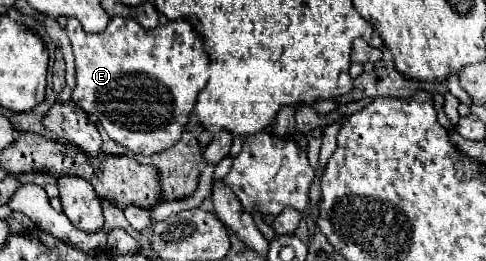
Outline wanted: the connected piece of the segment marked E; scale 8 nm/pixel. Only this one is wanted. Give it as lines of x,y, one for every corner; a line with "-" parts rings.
113,16
101,34
87,34
77,20
69,20
65,30
73,46
77,68
77,86
71,100
83,108
89,118
109,134
111,140
125,146
133,154
149,156
171,148
181,138
189,114
193,112
197,92
207,82
209,58
205,42
191,30
191,24
185,20
175,20
161,24
155,30
145,30
133,18

